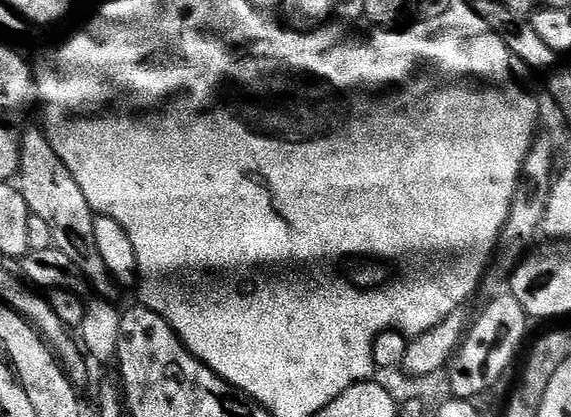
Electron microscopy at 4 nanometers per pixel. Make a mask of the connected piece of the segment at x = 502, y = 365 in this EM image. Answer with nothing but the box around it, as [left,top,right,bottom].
[448,295,528,401]

